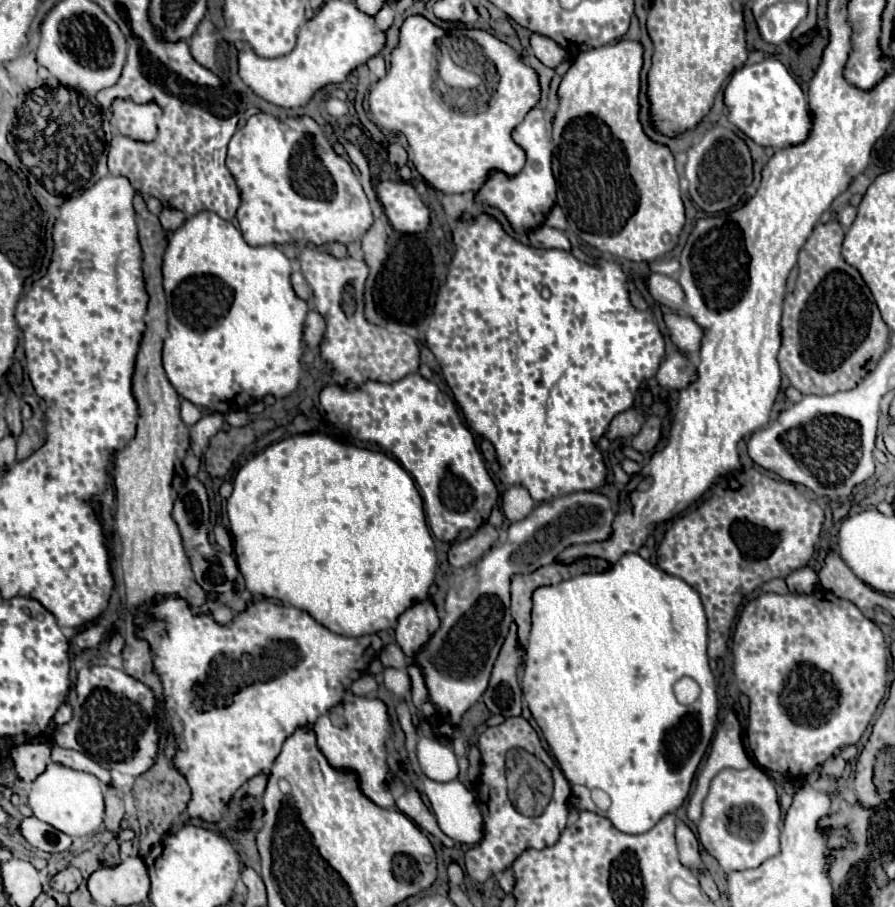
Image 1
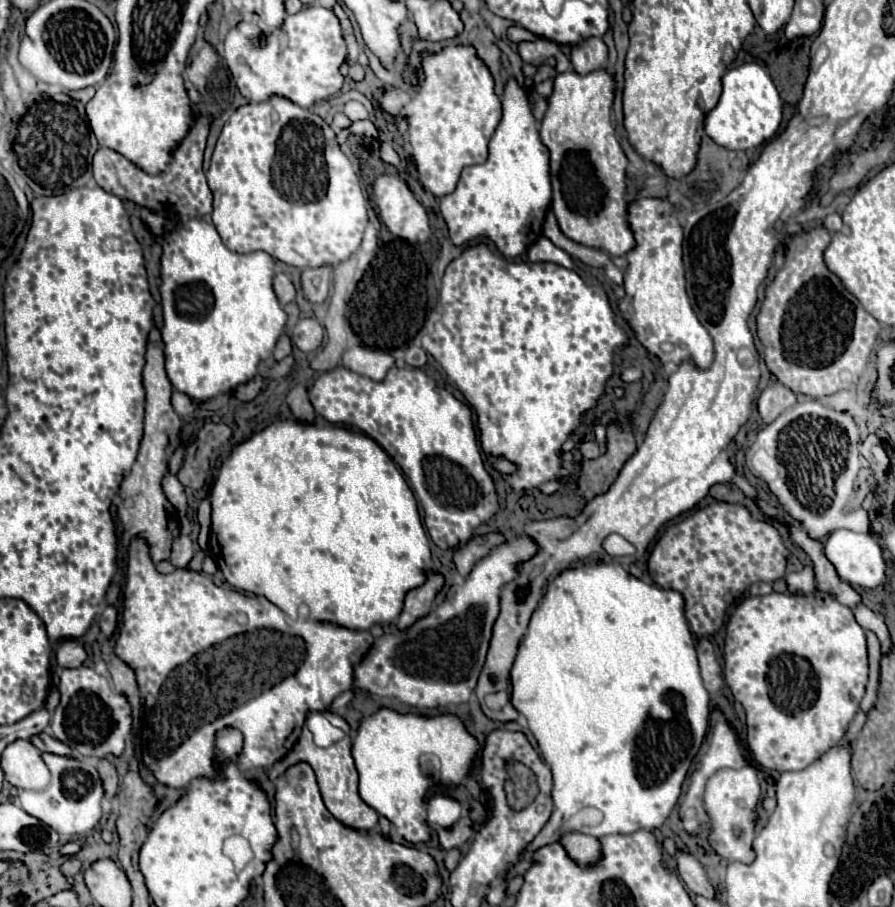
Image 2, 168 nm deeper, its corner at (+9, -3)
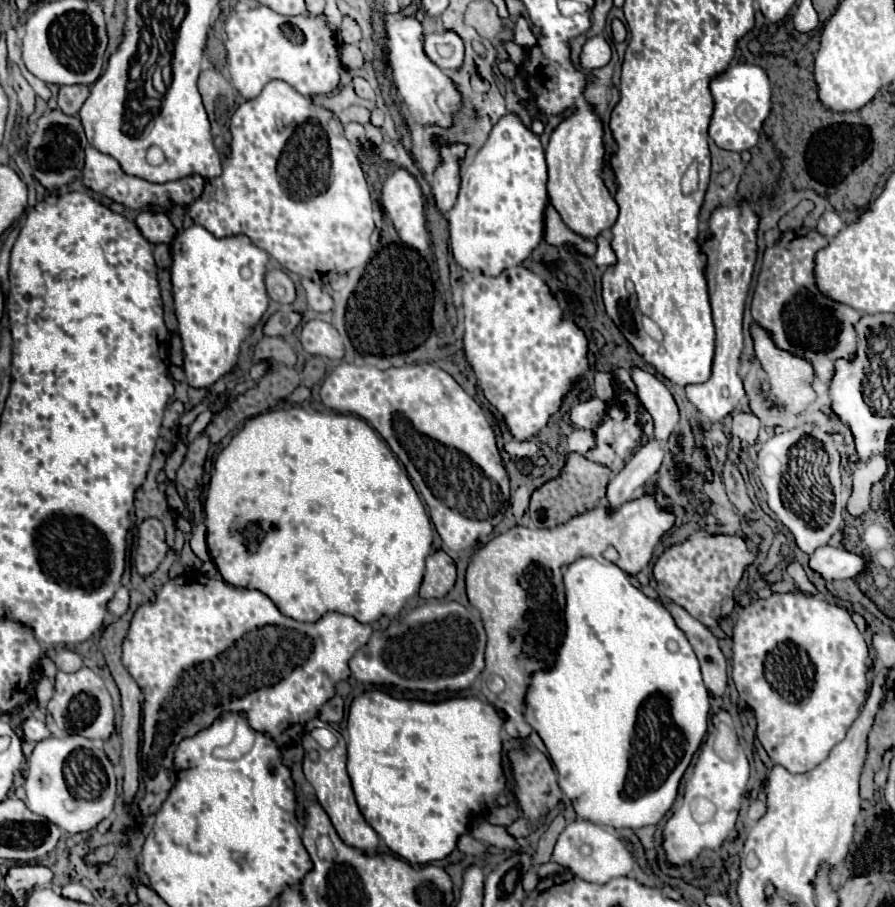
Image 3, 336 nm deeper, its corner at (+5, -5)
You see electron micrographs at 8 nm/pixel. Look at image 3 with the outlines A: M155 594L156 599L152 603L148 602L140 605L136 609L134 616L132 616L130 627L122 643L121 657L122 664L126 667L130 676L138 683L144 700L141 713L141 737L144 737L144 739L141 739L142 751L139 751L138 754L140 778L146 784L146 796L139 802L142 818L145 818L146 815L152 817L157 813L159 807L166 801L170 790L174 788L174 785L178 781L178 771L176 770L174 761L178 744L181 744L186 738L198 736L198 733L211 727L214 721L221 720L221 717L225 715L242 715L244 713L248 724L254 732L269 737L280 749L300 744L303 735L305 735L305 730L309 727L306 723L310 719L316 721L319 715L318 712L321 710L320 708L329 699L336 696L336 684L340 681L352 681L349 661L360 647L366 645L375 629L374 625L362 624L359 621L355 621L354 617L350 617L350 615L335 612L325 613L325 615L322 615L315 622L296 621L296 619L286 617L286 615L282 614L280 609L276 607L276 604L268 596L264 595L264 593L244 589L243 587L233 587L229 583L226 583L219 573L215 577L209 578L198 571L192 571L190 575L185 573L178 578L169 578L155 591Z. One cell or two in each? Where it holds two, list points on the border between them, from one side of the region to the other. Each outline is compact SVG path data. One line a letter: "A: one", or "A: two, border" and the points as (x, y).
A: one

